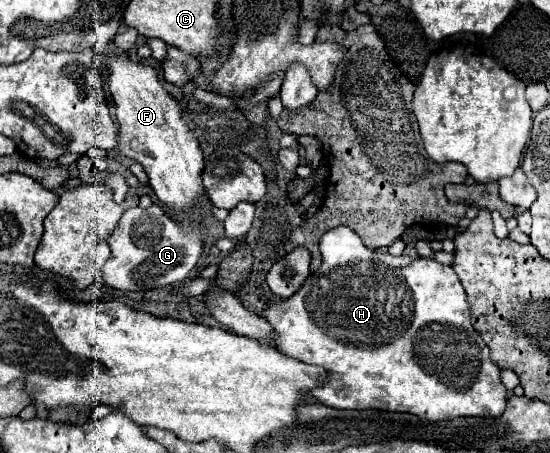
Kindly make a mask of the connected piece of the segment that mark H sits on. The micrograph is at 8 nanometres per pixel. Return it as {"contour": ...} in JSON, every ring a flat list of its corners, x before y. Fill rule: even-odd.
{"contour":[[338,226,328,230,322,238,320,238,320,252,322,252,322,268,314,274,310,274,310,278,302,284,302,288,288,300,278,302,278,304,270,304,268,310,262,314,274,328,274,342,276,348,290,356,296,358,300,362,308,362,308,364,320,364,324,366,330,376,326,380,324,386,316,388,312,394,314,398,318,398,322,404,332,406,332,408,348,408,348,410,388,410,388,412,410,412,416,414,424,420,436,422,436,420,452,420,458,416,500,416,500,412,504,412,506,408,506,388,500,382,500,368,492,362,490,358,490,348,484,344,484,340,480,338,480,334,474,330,474,326,470,324,470,310,468,310,468,302,466,302,466,294,464,288,456,276,456,272,450,266,438,264,430,258,408,258,408,256,392,256,388,252,374,252,368,250,360,236,356,232,352,232,346,226],[428,324,440,324,446,328,426,328]]}

